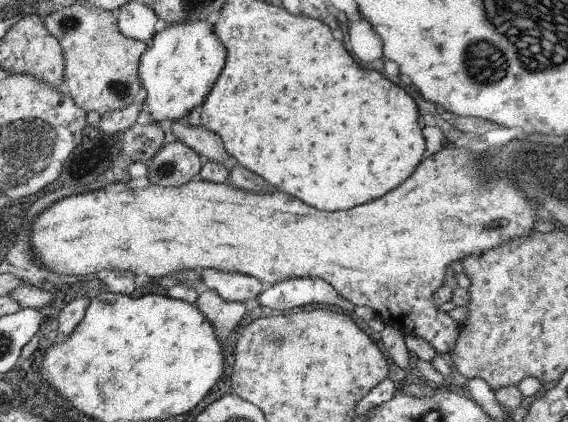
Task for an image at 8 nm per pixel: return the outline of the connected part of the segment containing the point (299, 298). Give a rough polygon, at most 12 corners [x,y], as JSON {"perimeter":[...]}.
{"perimeter":[[292,278],[266,286],[254,304],[290,310],[332,304],[352,310],[320,278]]}

